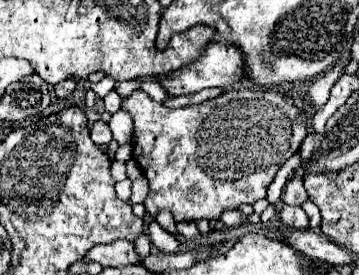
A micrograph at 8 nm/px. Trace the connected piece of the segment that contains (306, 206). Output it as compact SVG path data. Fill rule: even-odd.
M308 199L302 204L302 208L304 209L304 211L306 211L307 215L309 216L309 227L318 231L320 229L318 224L319 222L321 223L321 214L317 206Z

